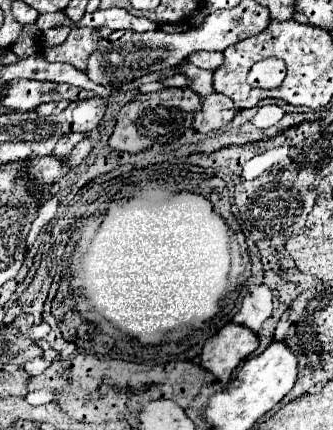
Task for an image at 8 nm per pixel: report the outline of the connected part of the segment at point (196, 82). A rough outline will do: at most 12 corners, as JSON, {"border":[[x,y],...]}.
{"border":[[187,62],[179,74],[201,98],[213,92],[213,72]]}

